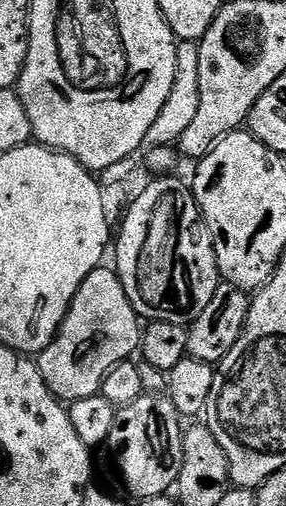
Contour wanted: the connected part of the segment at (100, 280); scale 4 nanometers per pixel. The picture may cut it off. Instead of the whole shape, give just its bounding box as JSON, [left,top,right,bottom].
[36,268,142,402]

